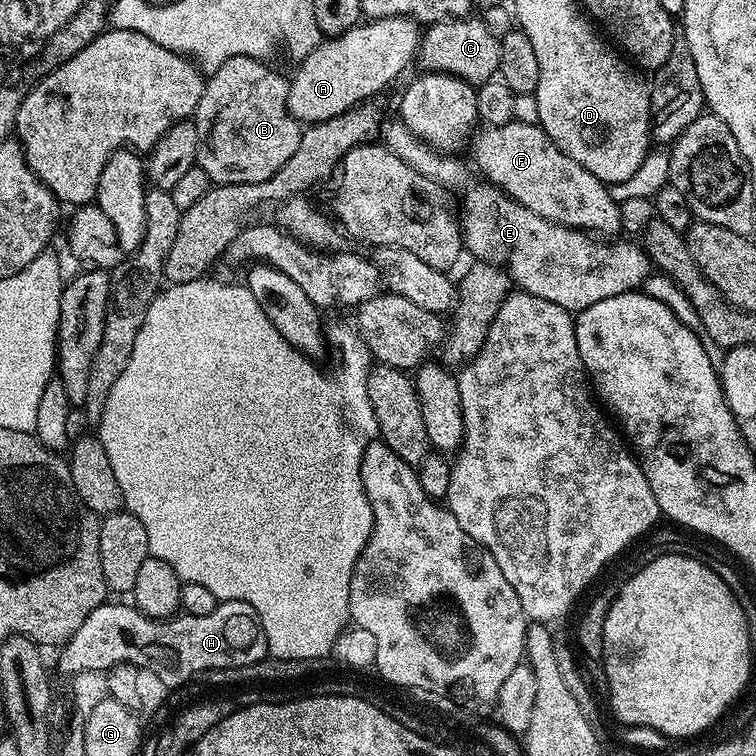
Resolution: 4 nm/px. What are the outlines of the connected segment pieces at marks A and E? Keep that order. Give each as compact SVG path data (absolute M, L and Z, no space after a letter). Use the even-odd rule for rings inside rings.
M387 16L381 20L368 20L346 30L335 38L321 39L310 54L295 65L296 73L288 80L288 112L301 125L326 122L343 112L349 112L365 102L371 101L387 84L392 84L408 68L408 63L417 59L420 50L421 25L407 16Z
M479 183L470 185L464 192L464 213L459 213L458 216L463 247L467 251L469 248L476 255L475 259L480 262L504 260L506 275L519 291L529 292L538 298L546 298L546 302L555 302L575 314L586 310L586 306L594 306L594 302L602 302L602 298L610 298L623 292L634 292L643 285L640 283L648 276L650 261L647 252L639 243L627 244L620 239L609 242L579 228L555 224L534 214L534 210L526 210L526 206L504 195L504 191L496 185Z

